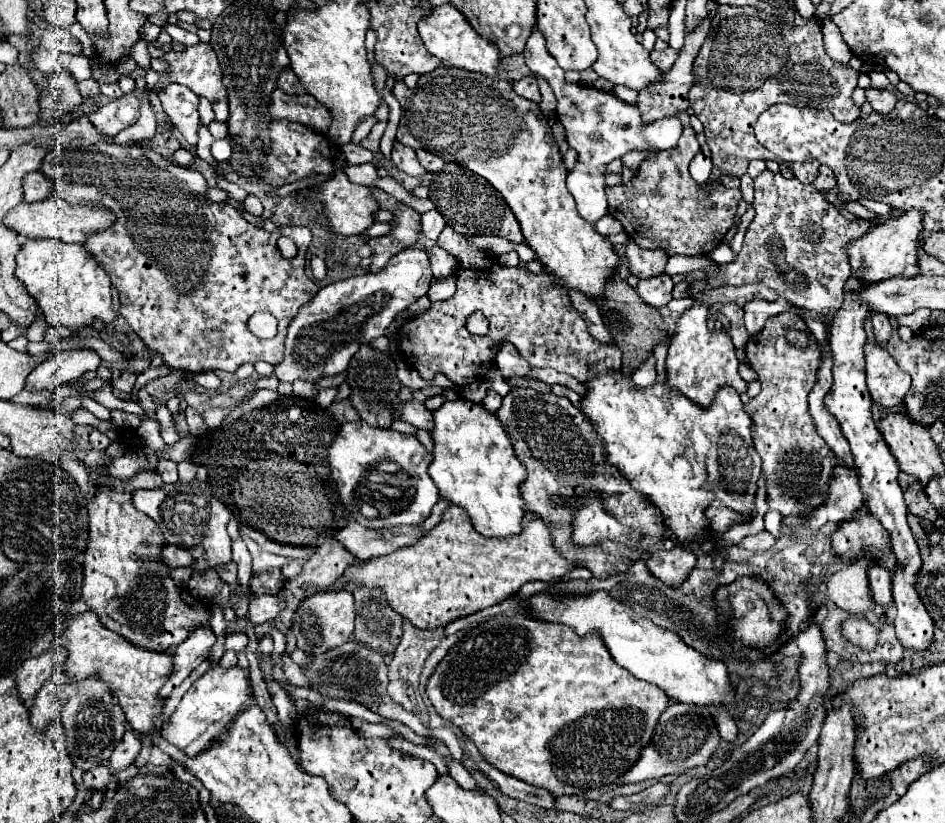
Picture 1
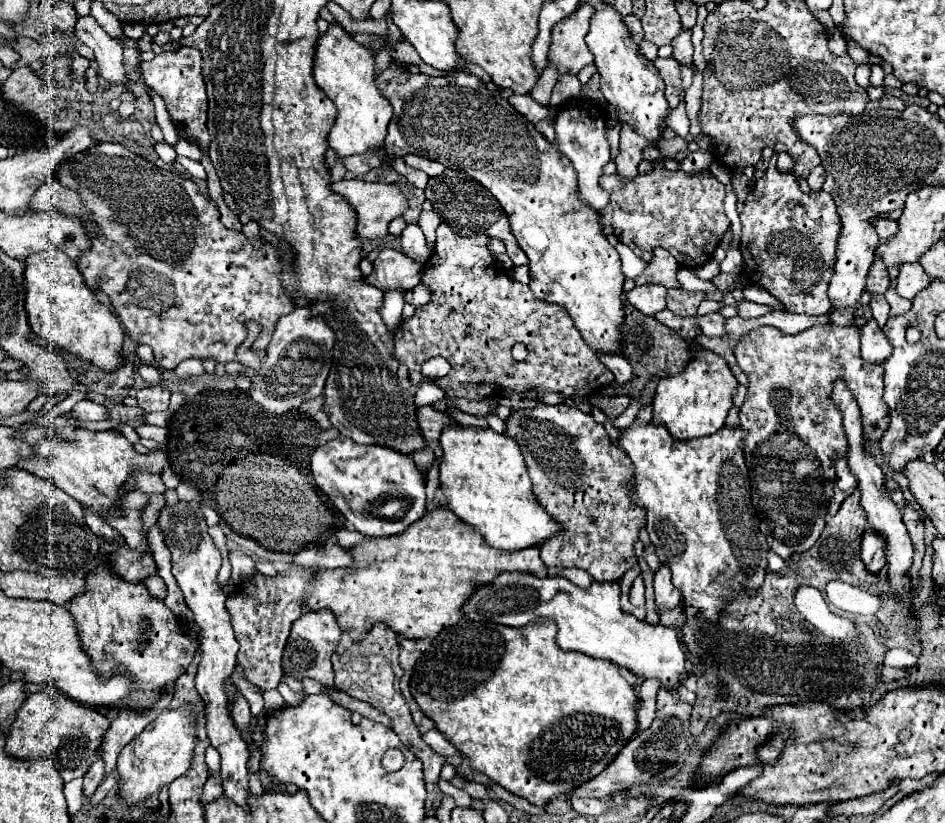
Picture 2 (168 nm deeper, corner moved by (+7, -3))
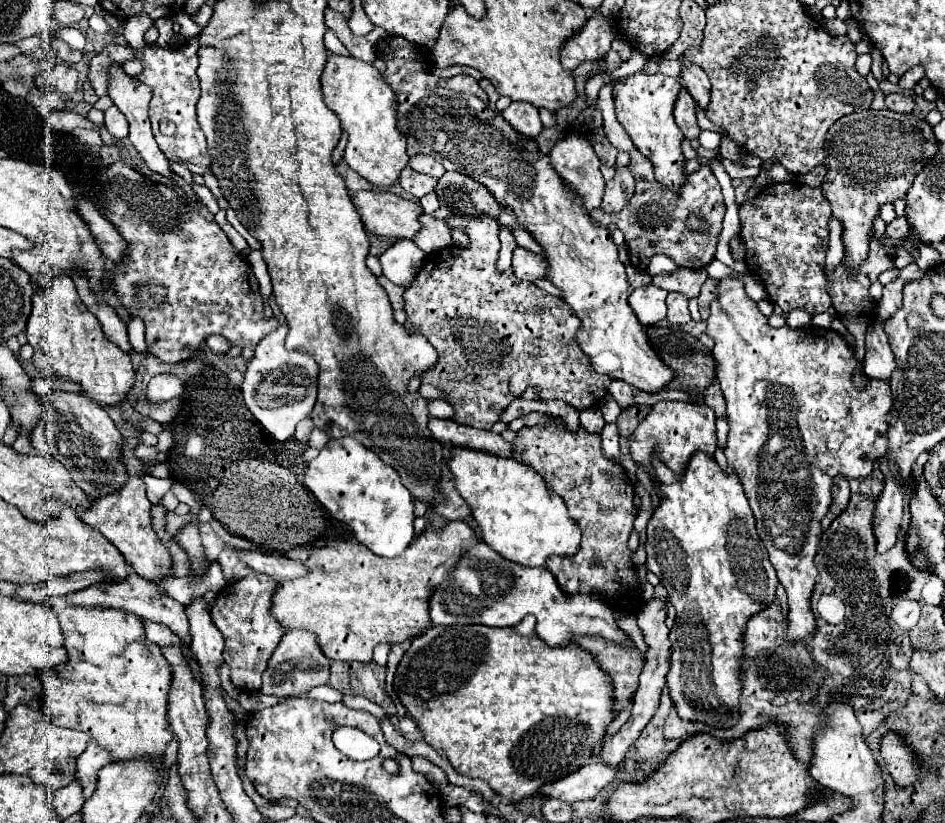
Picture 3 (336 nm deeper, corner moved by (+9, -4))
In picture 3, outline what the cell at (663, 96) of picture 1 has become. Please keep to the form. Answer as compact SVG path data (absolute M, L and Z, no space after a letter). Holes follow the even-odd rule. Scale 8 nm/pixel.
M627 167L617 169L615 177L611 181L607 181L607 185L605 185L601 209L605 213L621 211L633 197L633 191L635 191L635 181L633 181L633 175L629 173L629 169Z

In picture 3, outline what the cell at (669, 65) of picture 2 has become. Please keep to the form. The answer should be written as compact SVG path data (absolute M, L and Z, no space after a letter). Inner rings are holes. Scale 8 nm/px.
M681 89L681 95L677 99L677 105L675 105L675 121L679 125L679 129L683 131L685 139L697 139L701 129L697 125L697 117L695 117L695 101L693 97L689 97L689 93L685 89Z

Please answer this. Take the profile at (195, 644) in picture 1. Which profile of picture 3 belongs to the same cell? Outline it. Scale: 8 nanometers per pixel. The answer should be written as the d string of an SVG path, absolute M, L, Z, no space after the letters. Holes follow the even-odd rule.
M89 743L87 749L75 761L75 779L83 787L83 797L89 799L95 791L97 771L109 763L109 753L105 749L97 749L97 745Z

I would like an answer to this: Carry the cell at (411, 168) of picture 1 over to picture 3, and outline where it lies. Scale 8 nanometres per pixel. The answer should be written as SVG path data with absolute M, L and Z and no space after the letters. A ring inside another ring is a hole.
M405 167L401 171L401 179L399 179L401 187L405 191L409 191L413 197L421 199L427 193L433 193L437 187L437 177L429 177L429 175L421 175L417 171L413 171L411 167Z

